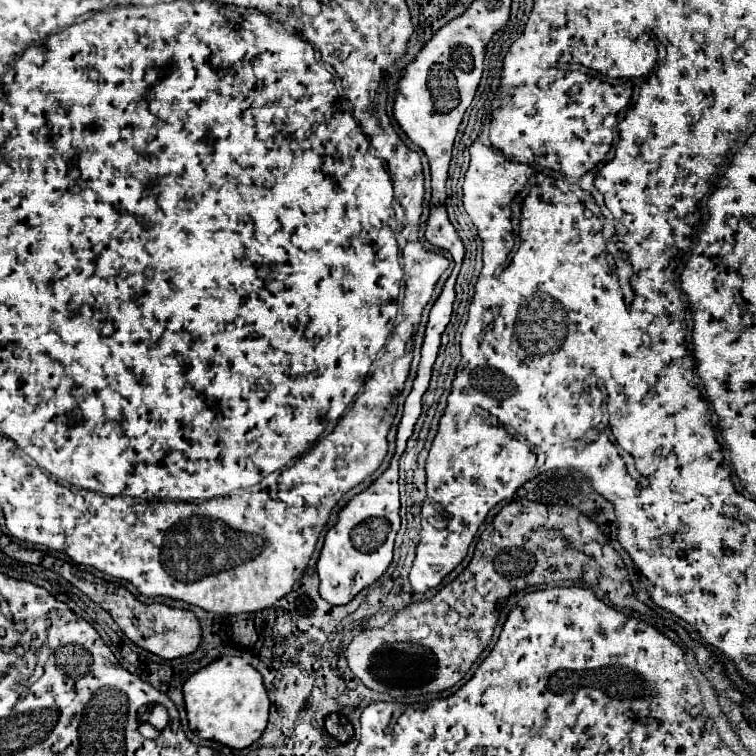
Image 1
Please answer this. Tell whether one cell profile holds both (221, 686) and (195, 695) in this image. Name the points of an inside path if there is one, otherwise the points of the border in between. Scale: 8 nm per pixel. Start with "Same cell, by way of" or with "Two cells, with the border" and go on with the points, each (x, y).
Same cell, by way of (195, 693)

